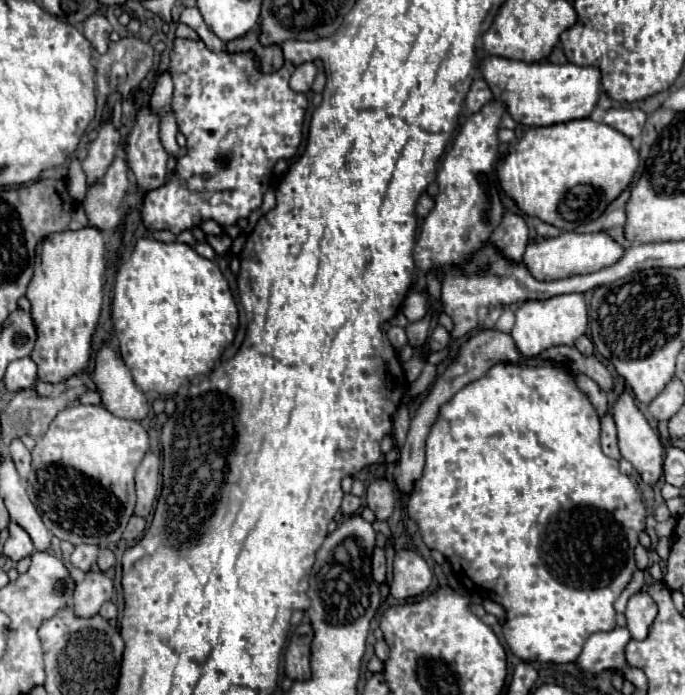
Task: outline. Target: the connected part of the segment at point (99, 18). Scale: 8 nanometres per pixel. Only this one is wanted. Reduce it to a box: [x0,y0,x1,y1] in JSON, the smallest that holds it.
[83,15,111,53]

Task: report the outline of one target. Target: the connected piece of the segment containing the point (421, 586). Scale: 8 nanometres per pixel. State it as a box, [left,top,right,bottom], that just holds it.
[391,549,431,599]

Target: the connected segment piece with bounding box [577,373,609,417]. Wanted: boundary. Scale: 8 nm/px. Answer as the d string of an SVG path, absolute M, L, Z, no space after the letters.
M579 373L579 375L577 375L577 385L587 393L589 401L593 403L593 407L597 409L597 413L599 413L601 417L609 413L609 399L607 399L607 393L601 391L599 385L597 385L593 379L589 379L589 377L585 377L585 375Z

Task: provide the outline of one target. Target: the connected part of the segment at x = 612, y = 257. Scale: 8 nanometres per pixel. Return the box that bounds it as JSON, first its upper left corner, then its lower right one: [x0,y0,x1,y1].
[523,233,625,281]

